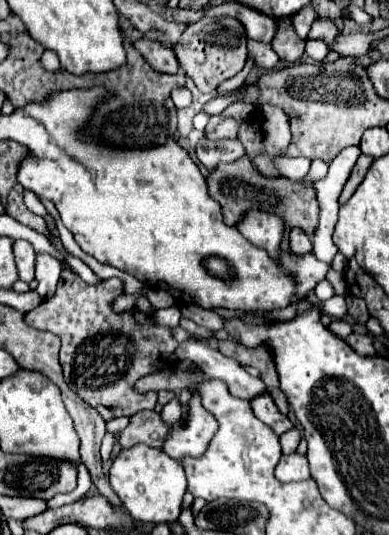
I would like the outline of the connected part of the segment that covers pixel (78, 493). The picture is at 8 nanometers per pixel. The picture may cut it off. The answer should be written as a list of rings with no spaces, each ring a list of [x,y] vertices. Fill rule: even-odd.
[[[83,463],[78,466],[78,481],[75,490],[69,492],[69,494],[63,494],[63,496],[55,496],[53,500],[47,502],[47,508],[57,508],[57,506],[63,506],[63,504],[69,504],[82,497],[89,491],[92,485],[90,474]]]

